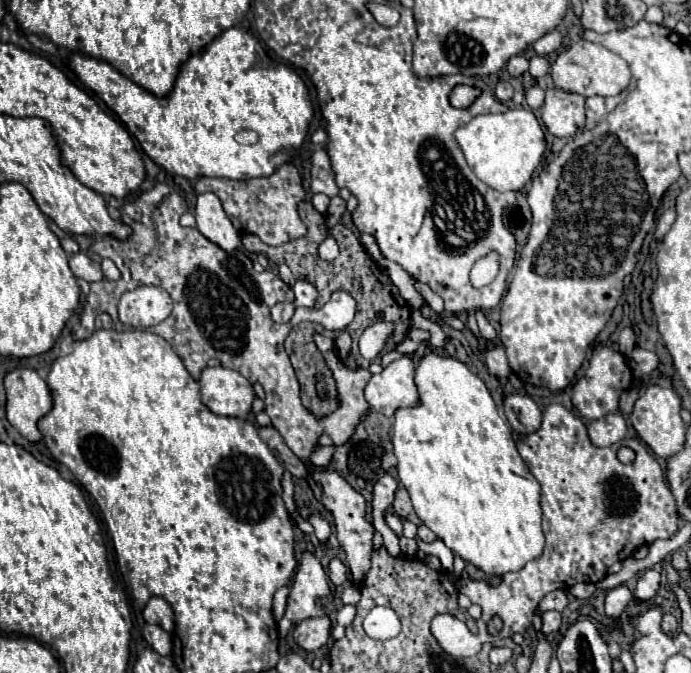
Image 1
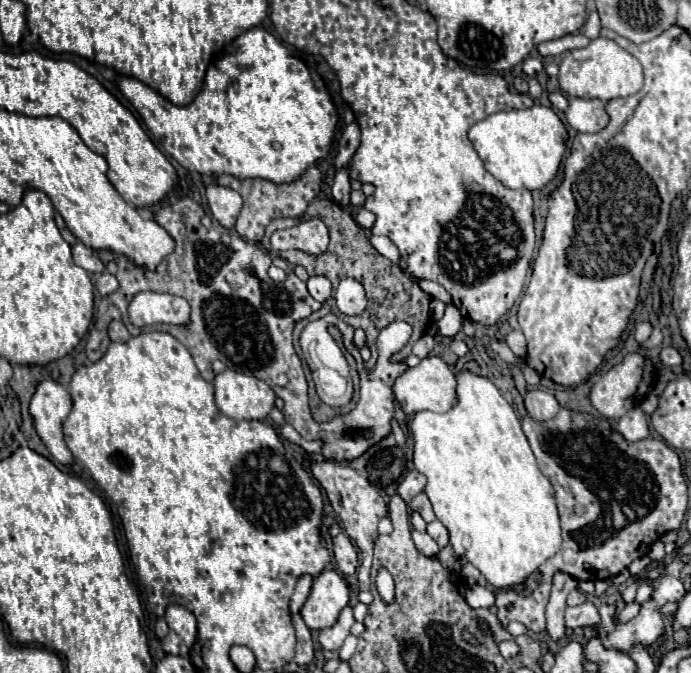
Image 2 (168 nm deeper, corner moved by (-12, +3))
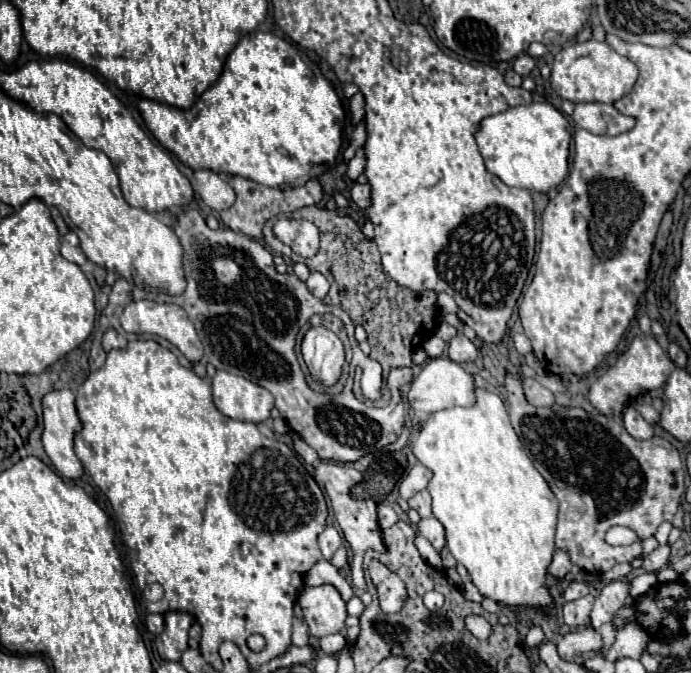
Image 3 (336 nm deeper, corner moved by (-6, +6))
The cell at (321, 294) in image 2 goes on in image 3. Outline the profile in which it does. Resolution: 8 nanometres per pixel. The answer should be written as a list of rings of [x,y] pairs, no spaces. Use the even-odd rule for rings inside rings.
[[[310,273],[306,285],[308,285],[310,293],[314,297],[318,297],[318,299],[324,299],[326,293],[328,293],[328,289],[330,289],[330,283],[328,283],[328,279],[322,273]]]

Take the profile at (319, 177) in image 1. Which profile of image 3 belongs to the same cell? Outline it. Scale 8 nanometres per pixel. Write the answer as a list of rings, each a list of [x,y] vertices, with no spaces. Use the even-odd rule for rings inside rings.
[[[360,91],[350,99],[350,113],[352,113],[352,123],[354,125],[364,119],[364,97],[362,97]]]

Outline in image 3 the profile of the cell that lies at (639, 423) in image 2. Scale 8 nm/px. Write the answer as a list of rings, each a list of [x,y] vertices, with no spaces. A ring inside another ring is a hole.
[[[628,407],[626,411],[624,411],[624,427],[626,427],[626,431],[634,437],[634,439],[640,439],[640,441],[644,441],[644,439],[650,439],[652,435],[654,435],[654,427],[648,423],[648,421],[644,421],[644,417],[634,409],[634,407]]]

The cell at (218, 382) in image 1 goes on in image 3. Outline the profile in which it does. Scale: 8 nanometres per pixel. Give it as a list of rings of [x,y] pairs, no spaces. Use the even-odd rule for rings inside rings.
[[[216,371],[212,379],[214,405],[230,419],[262,423],[270,419],[274,397],[264,387],[232,375],[228,371]]]

